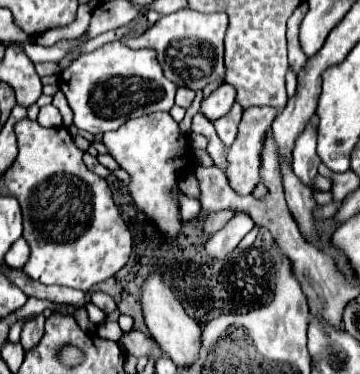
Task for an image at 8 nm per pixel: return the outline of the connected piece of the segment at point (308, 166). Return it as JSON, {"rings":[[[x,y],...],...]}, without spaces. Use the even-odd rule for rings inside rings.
{"rings":[[[309,122],[303,136],[295,142],[295,156],[293,156],[293,172],[295,176],[313,192],[319,192],[313,186],[313,180],[317,176],[317,166],[319,166],[319,156],[315,152],[317,146],[317,134],[315,134],[315,124]]]}

